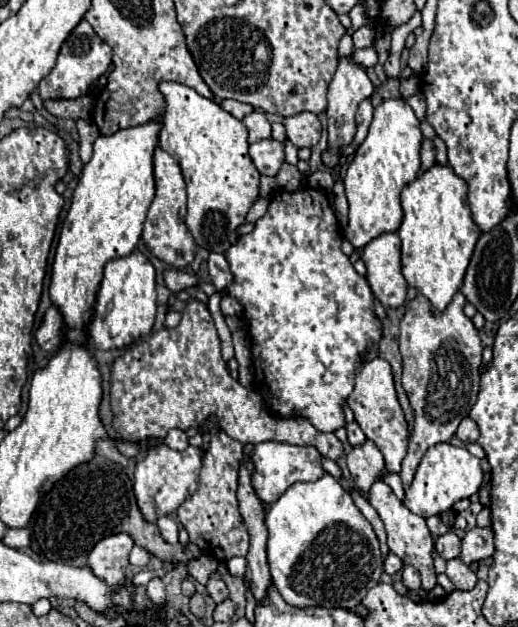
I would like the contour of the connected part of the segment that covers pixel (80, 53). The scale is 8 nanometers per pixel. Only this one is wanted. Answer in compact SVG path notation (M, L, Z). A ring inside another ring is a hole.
M82 19L72 29L68 39L62 43L62 49L58 53L58 61L56 61L52 73L46 79L42 79L40 85L38 85L42 101L48 101L48 99L76 99L76 97L84 95L88 91L88 87L102 73L106 73L110 63L112 63L112 49L106 45L106 41L102 41L94 33L92 25L86 19Z

